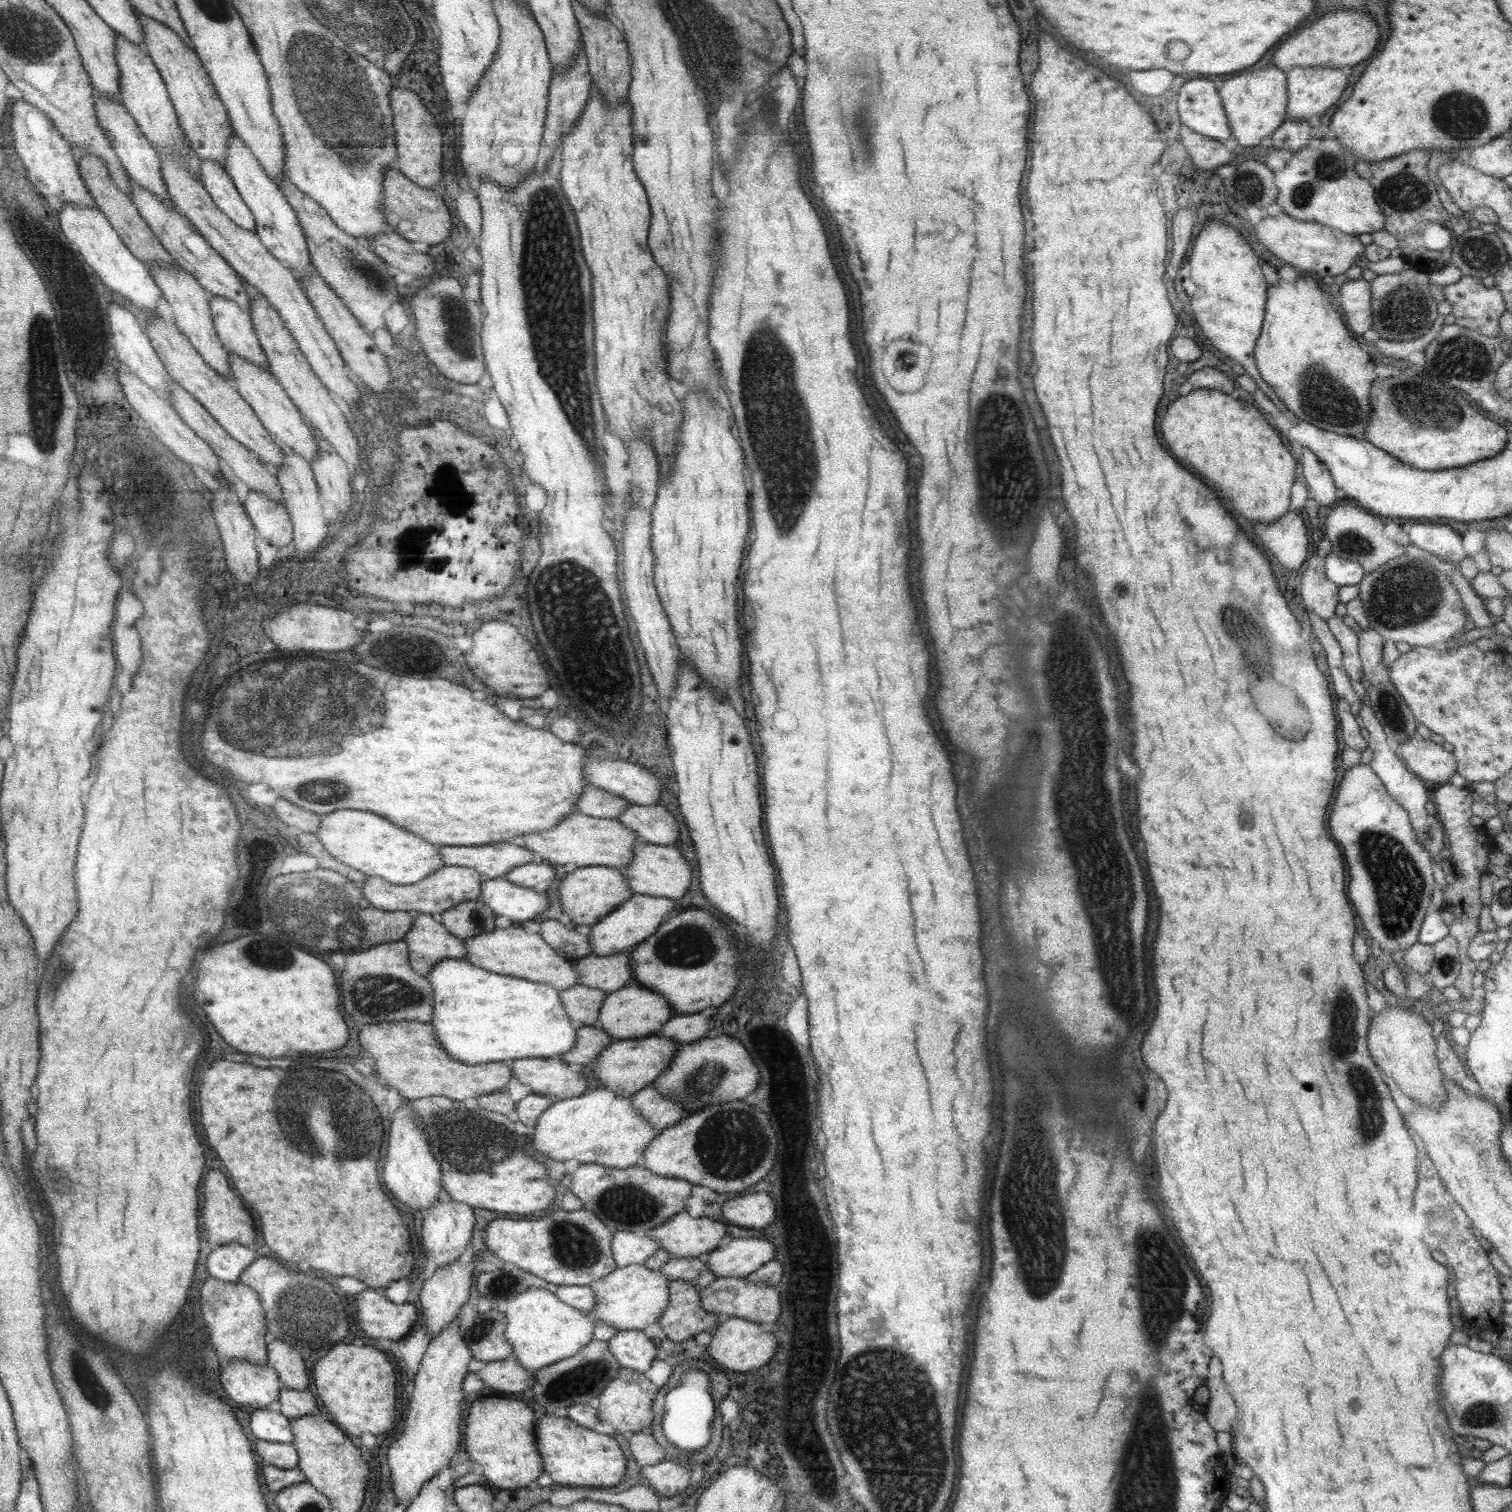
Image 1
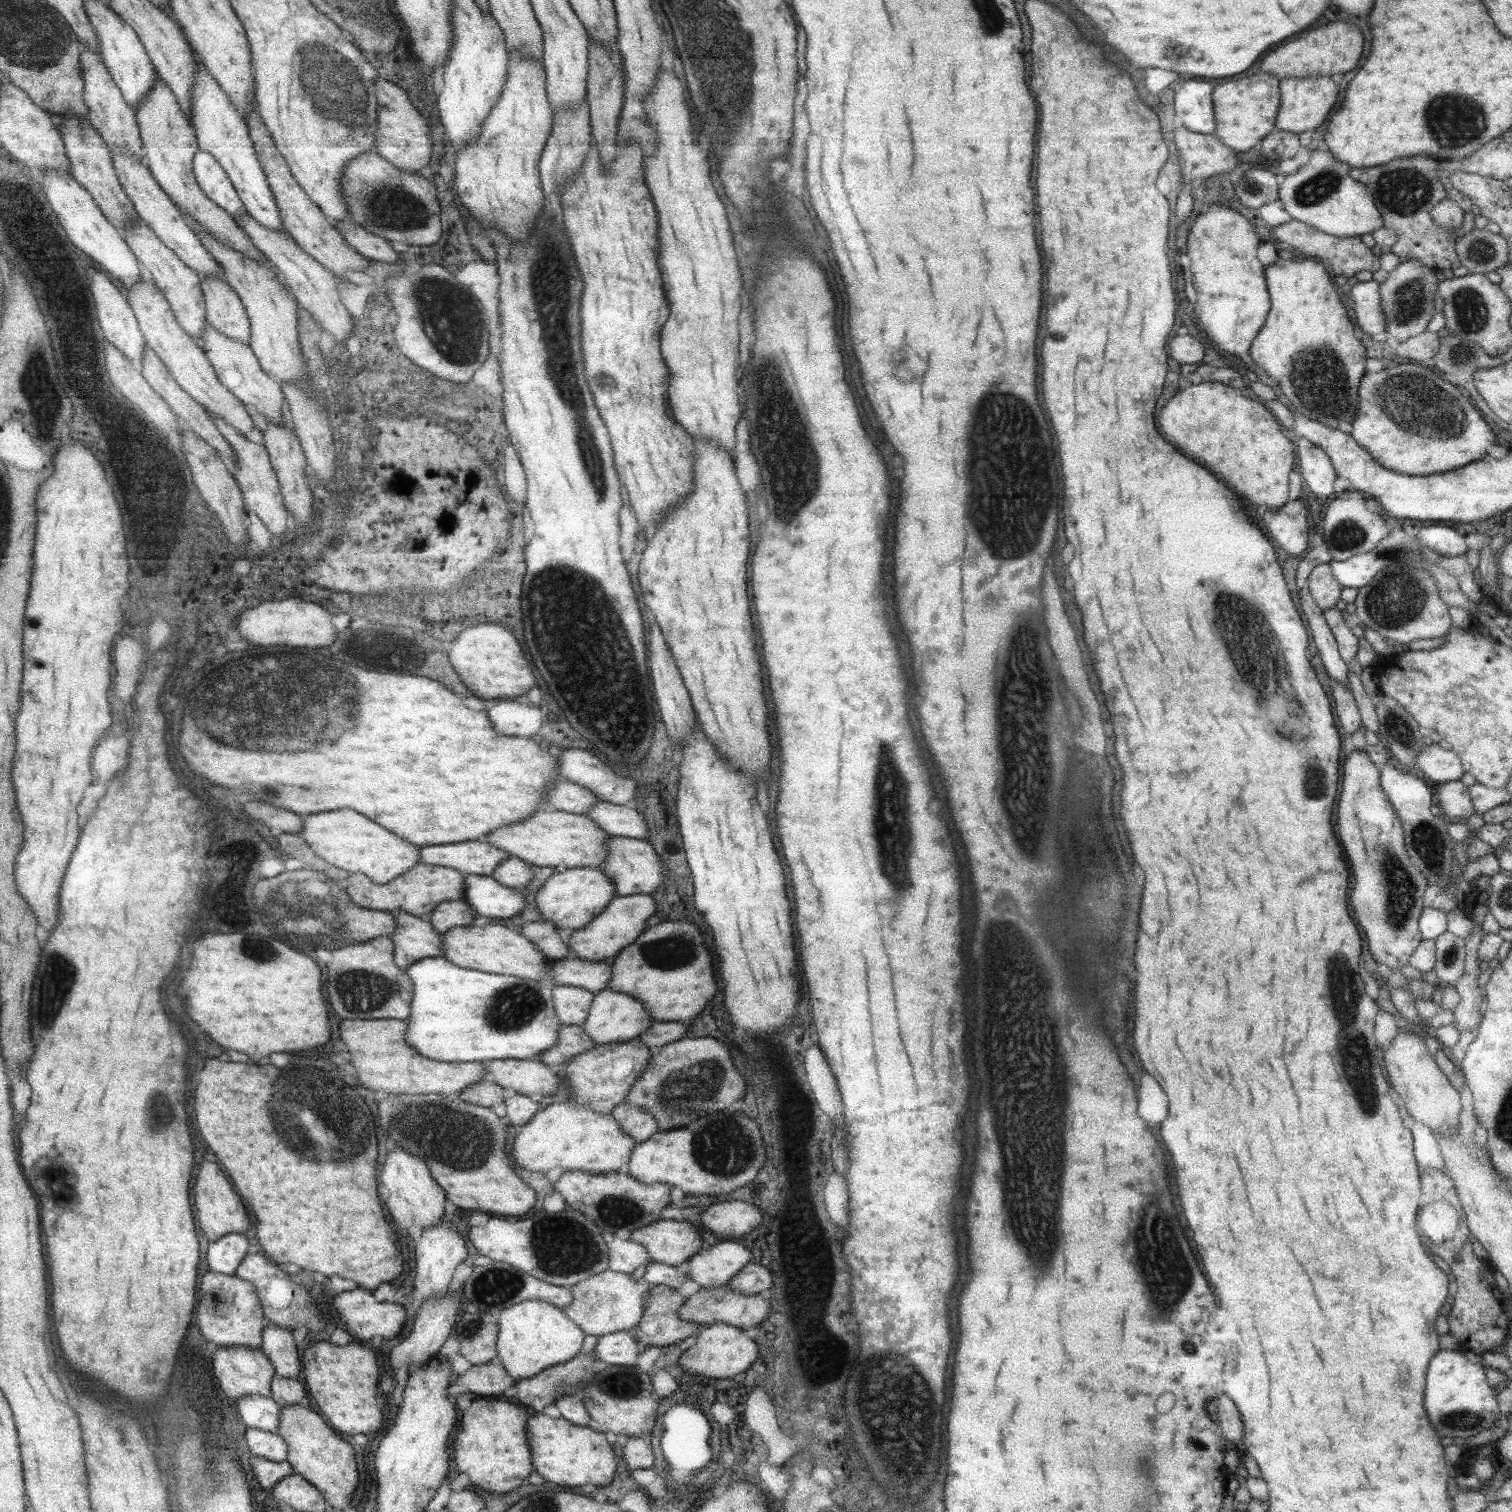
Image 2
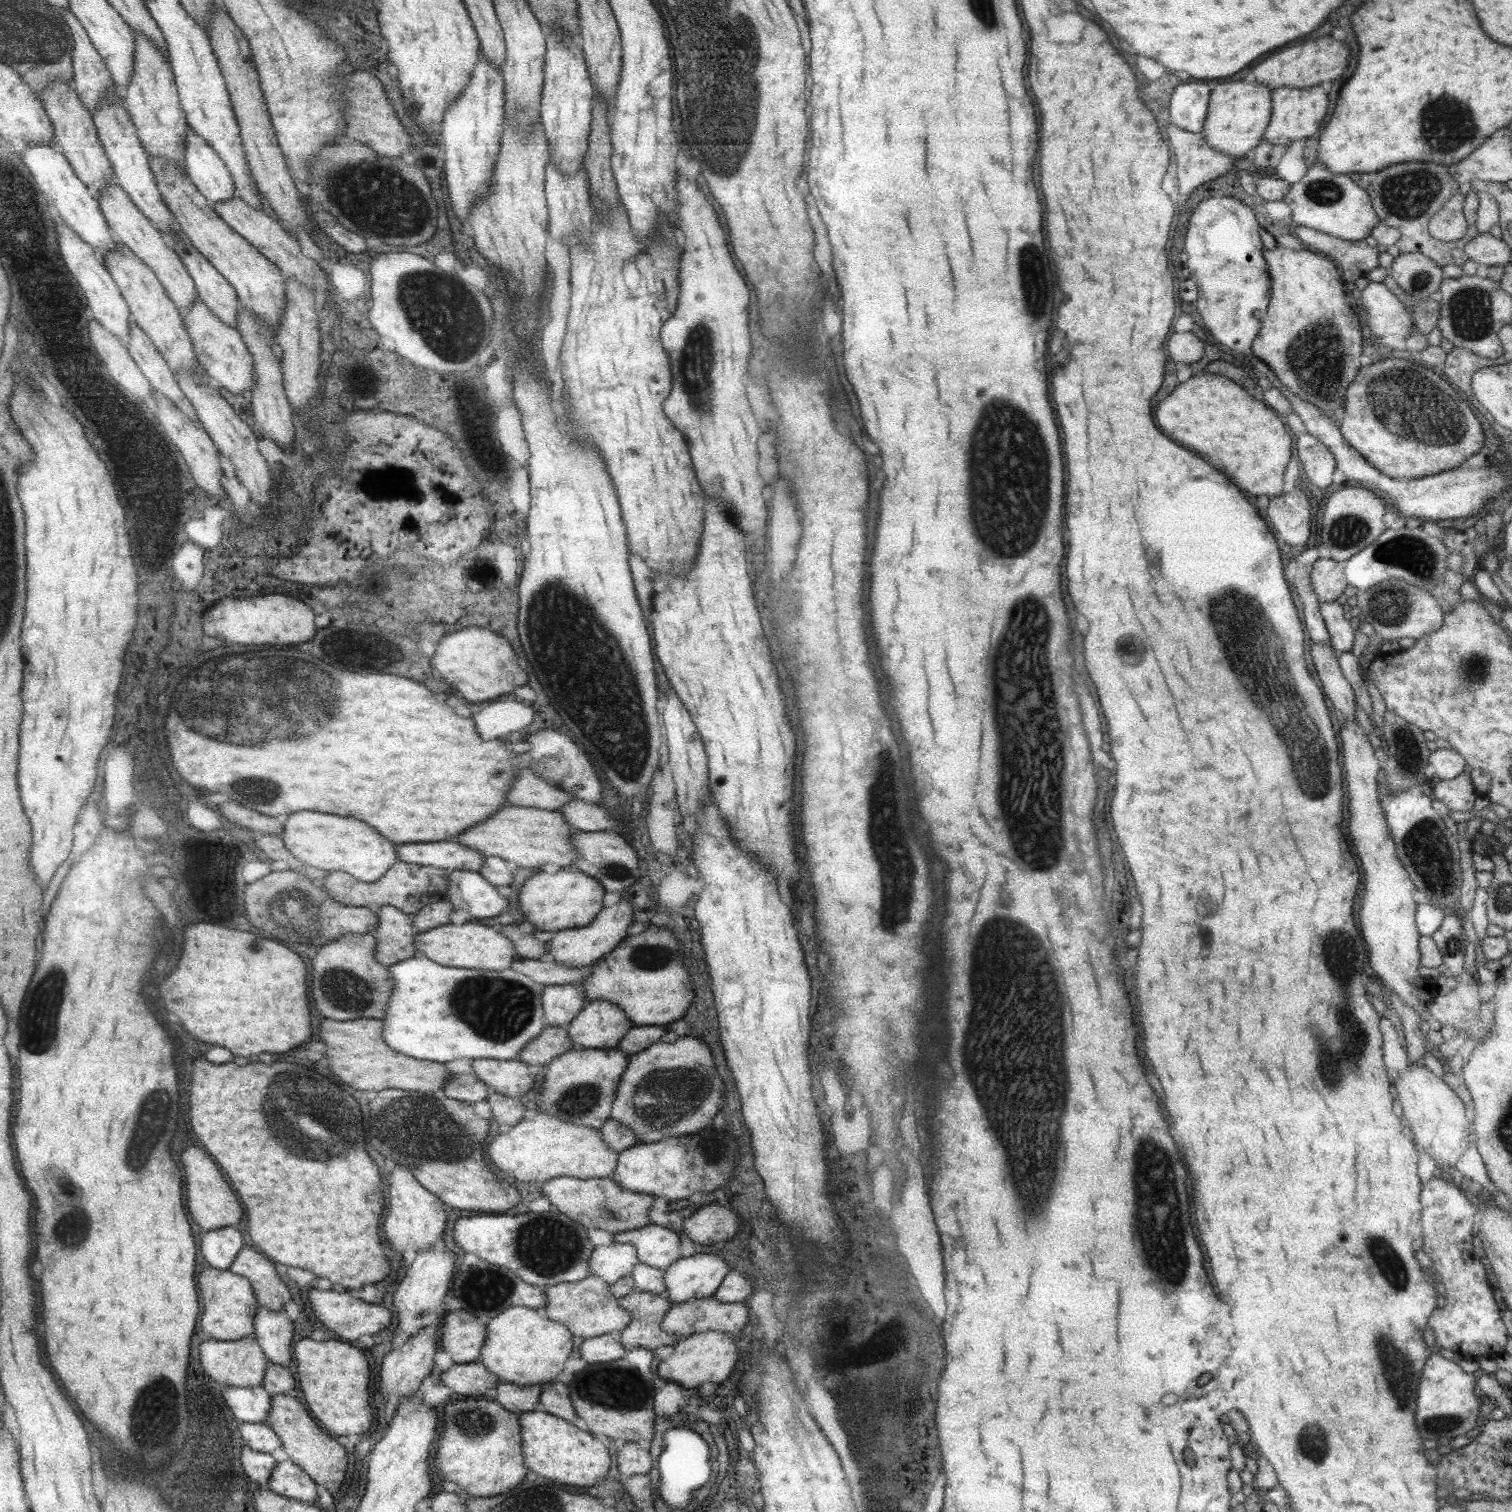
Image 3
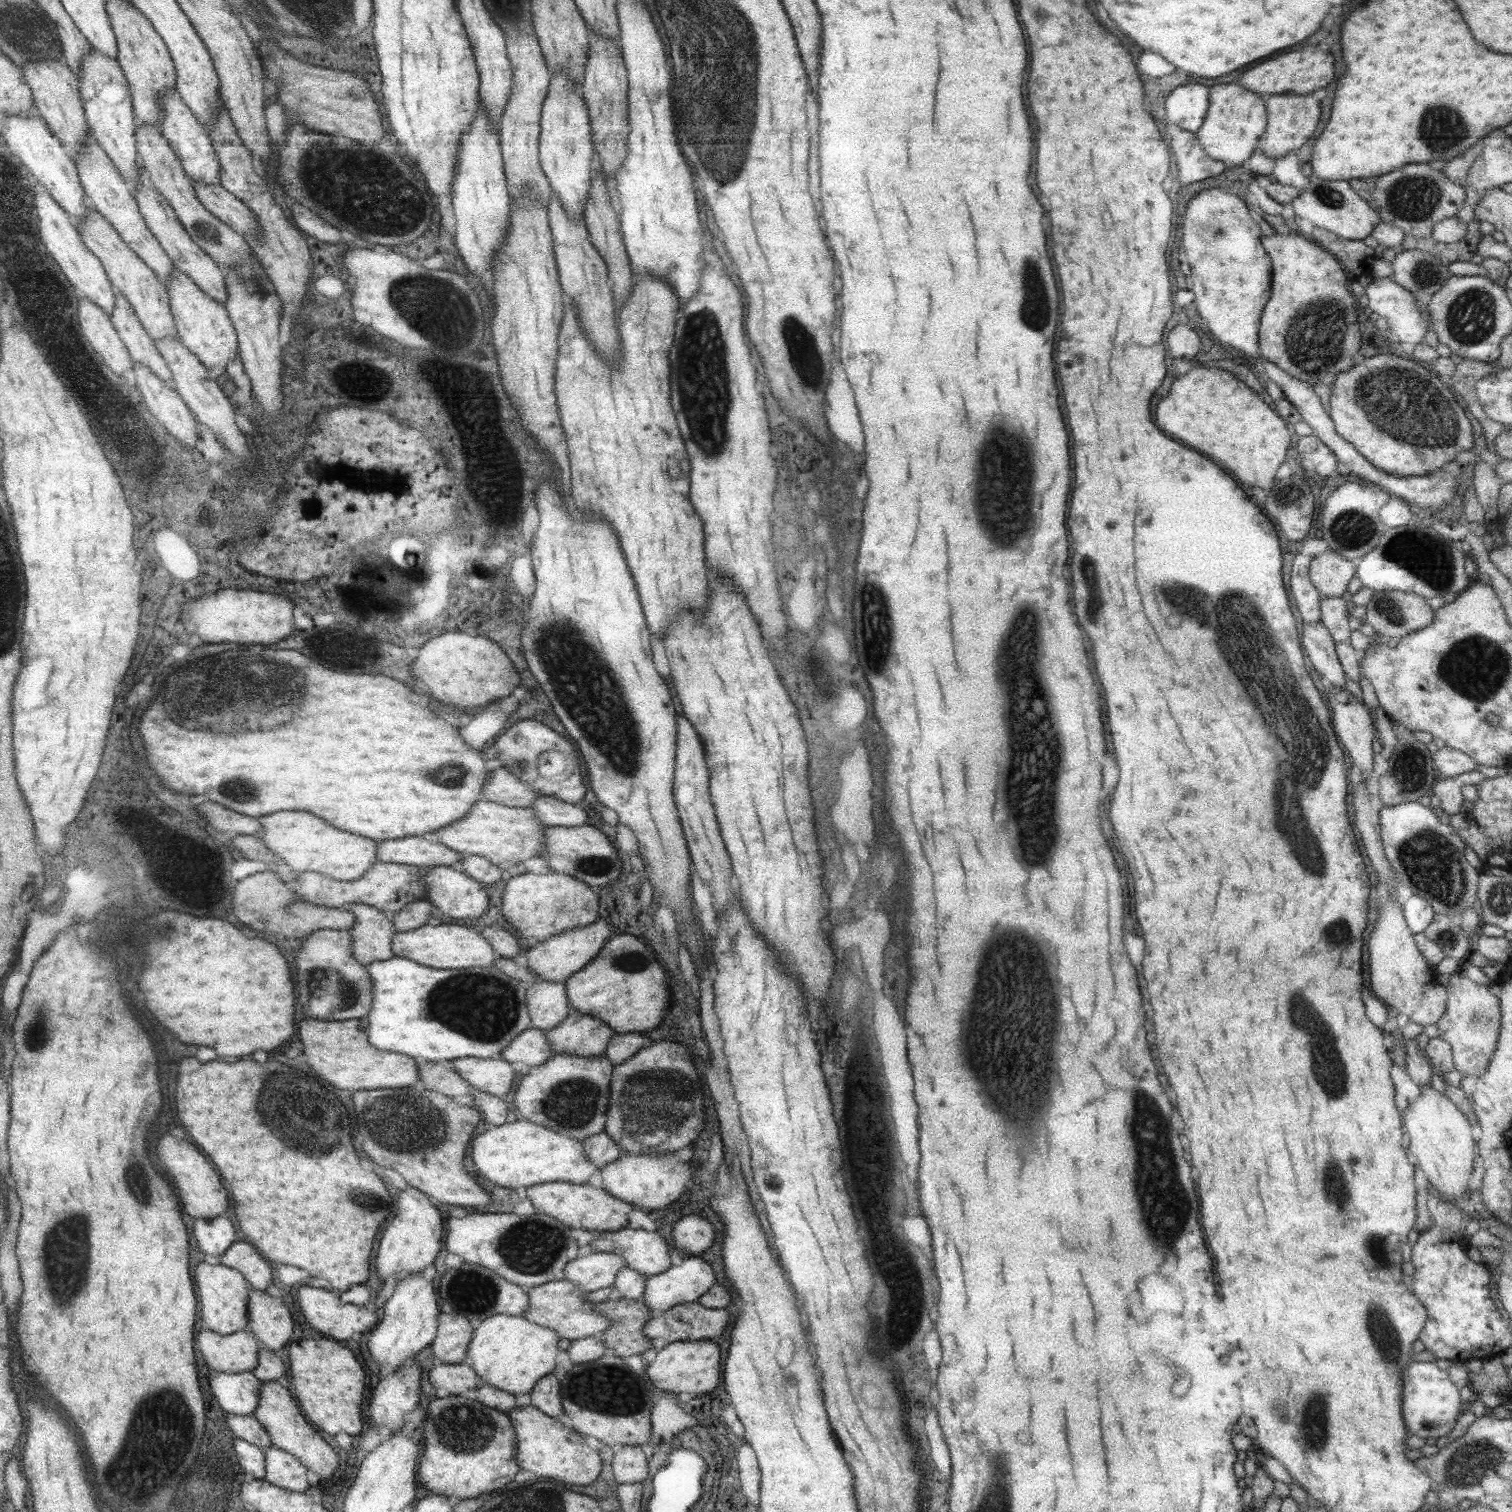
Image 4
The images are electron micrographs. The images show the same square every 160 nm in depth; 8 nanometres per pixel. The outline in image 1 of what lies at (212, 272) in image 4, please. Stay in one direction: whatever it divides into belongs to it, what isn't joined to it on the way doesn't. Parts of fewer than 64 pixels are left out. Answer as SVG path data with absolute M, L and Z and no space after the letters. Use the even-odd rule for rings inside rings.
M209 295L209 305L215 332L225 350L268 372L267 359L259 346L250 314L224 296Z

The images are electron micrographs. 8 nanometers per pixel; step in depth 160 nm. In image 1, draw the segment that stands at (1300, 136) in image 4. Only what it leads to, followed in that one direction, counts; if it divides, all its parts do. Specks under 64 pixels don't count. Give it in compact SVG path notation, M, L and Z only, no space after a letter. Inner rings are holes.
M1299 67L1286 72L1286 120L1311 120L1325 112L1337 102L1347 84L1347 70L1344 68Z

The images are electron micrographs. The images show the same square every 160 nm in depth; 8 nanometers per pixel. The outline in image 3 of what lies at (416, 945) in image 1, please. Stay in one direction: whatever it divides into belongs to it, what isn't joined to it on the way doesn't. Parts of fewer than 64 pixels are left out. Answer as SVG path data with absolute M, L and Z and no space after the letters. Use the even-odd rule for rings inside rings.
M389 905L373 909L377 919L375 928L370 930L375 939L374 959L388 967L400 960L416 956L414 934L417 932L411 926L412 915Z

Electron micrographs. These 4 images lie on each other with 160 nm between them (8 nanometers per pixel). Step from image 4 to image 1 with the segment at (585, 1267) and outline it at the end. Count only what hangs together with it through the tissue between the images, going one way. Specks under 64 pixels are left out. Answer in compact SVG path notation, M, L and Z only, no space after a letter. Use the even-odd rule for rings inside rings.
M617 1231L612 1234L610 1249L617 1268L629 1264L643 1264L658 1248L656 1240L647 1238L646 1234L635 1235L633 1232Z

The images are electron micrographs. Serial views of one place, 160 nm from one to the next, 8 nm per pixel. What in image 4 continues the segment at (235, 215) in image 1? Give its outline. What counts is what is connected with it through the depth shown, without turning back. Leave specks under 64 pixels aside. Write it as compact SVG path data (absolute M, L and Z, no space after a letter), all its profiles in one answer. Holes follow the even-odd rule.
M174 86L169 91L162 92L161 129L163 136L178 155L182 168L191 180L205 184L218 183L219 176L221 176L221 165L218 163L210 137Z

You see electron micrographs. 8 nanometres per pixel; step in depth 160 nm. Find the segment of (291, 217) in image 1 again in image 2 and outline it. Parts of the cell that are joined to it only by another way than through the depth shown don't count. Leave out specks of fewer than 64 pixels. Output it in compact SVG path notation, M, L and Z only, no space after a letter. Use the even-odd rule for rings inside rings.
M193 51L194 60L197 61L197 71L193 78L193 119L189 120L193 126L198 148L205 152L210 152L211 156L218 161L226 171L229 182L236 190L247 215L256 223L263 225L267 230L275 232L285 232L281 226L279 213L275 199L269 190L267 179L261 168L256 152L252 147L251 139L248 137L248 128L244 123L240 112L232 106L226 92L219 86L218 81L207 70L201 57Z

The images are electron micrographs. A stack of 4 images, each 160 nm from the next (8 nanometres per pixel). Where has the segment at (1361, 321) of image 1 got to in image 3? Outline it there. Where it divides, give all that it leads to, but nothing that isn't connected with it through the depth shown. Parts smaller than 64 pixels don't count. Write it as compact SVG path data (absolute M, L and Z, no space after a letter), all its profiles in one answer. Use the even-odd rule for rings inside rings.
M1369 281L1360 293L1358 306L1368 317L1366 324L1370 332L1379 337L1391 334L1397 338L1407 338L1410 335L1412 328L1414 328L1411 314L1406 311L1404 304L1382 282Z

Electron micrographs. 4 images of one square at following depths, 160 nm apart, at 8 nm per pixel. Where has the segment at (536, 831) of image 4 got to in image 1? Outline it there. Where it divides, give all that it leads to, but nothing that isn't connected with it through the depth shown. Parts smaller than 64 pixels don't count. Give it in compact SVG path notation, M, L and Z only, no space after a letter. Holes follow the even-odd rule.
M580 812L567 814L553 828L537 834L519 836L517 840L521 842L515 844L531 852L537 852L543 862L549 864L564 865L573 862L577 867L605 866L616 869L623 868L631 860L634 844L643 842L633 831L623 827L616 818L595 818Z

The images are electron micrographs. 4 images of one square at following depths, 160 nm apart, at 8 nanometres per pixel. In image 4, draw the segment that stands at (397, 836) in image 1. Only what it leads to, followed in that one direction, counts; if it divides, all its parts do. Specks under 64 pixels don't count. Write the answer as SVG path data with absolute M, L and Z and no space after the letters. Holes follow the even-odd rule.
M273 812L257 818L257 822L263 831L259 838L264 846L295 872L316 872L331 880L350 881L361 877L377 861L377 841L323 824L323 820L307 812Z

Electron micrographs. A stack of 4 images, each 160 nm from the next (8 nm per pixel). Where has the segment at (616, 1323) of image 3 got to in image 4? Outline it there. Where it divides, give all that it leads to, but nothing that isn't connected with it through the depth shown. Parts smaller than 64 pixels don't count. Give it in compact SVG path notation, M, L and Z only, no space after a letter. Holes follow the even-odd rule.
M554 1280L537 1286L526 1288L528 1300L527 1310L521 1315L525 1320L550 1328L559 1339L574 1341L591 1335L603 1332L610 1323L610 1320L602 1314L595 1313L590 1301L583 1301L583 1293L568 1280Z

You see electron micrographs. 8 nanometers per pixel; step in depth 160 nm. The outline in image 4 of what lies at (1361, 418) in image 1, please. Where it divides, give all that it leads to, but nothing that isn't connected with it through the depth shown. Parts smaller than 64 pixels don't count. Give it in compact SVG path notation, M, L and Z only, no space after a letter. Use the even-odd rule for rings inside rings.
M1295 232L1262 236L1261 246L1270 258L1272 269L1270 295L1261 312L1258 332L1258 350L1263 357L1276 364L1288 375L1308 385L1325 384L1331 388L1338 372L1346 371L1359 353L1359 328L1355 320L1357 299L1350 290L1350 278L1341 263L1306 236Z

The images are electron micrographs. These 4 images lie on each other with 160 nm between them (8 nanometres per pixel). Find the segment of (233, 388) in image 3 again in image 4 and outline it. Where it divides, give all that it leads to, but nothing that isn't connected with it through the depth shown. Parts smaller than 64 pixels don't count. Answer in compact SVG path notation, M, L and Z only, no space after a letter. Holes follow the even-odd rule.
M175 268L171 278L163 282L168 291L170 312L177 327L176 334L186 348L198 356L205 368L219 367L226 376L225 365L238 352L236 332L224 305L207 296L186 274Z

